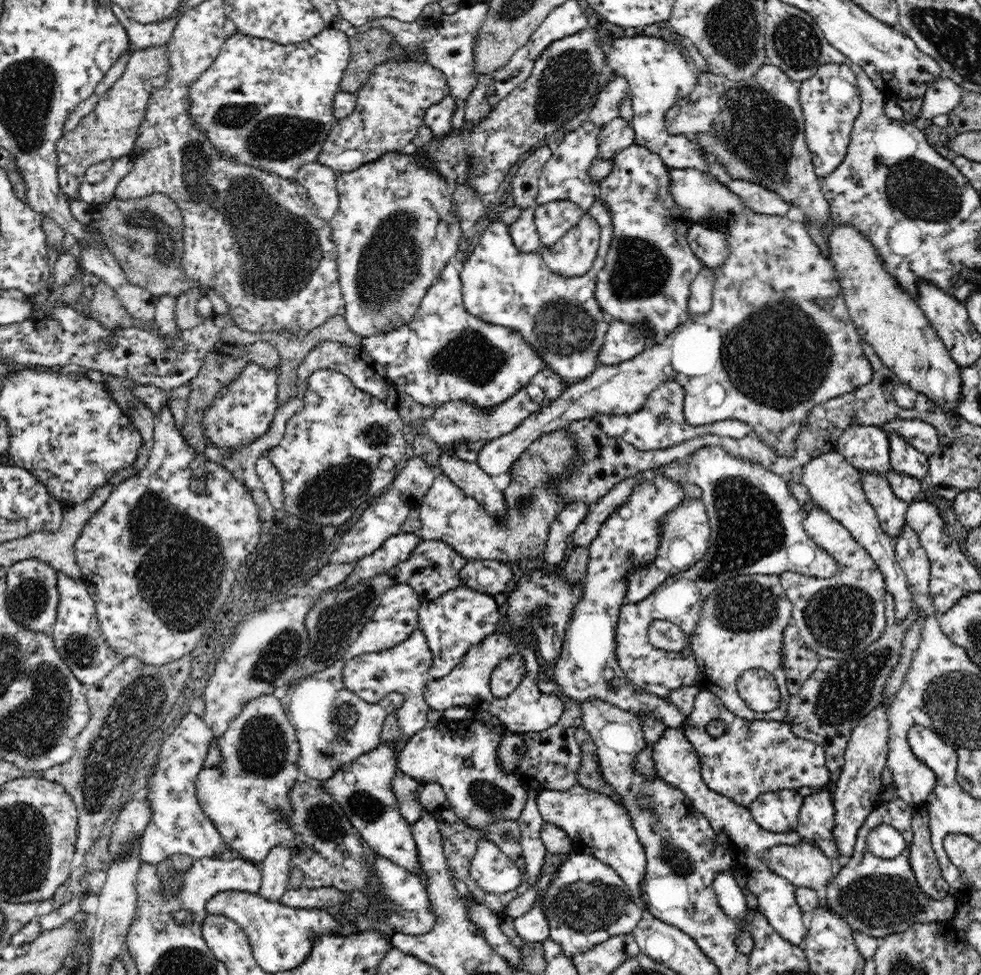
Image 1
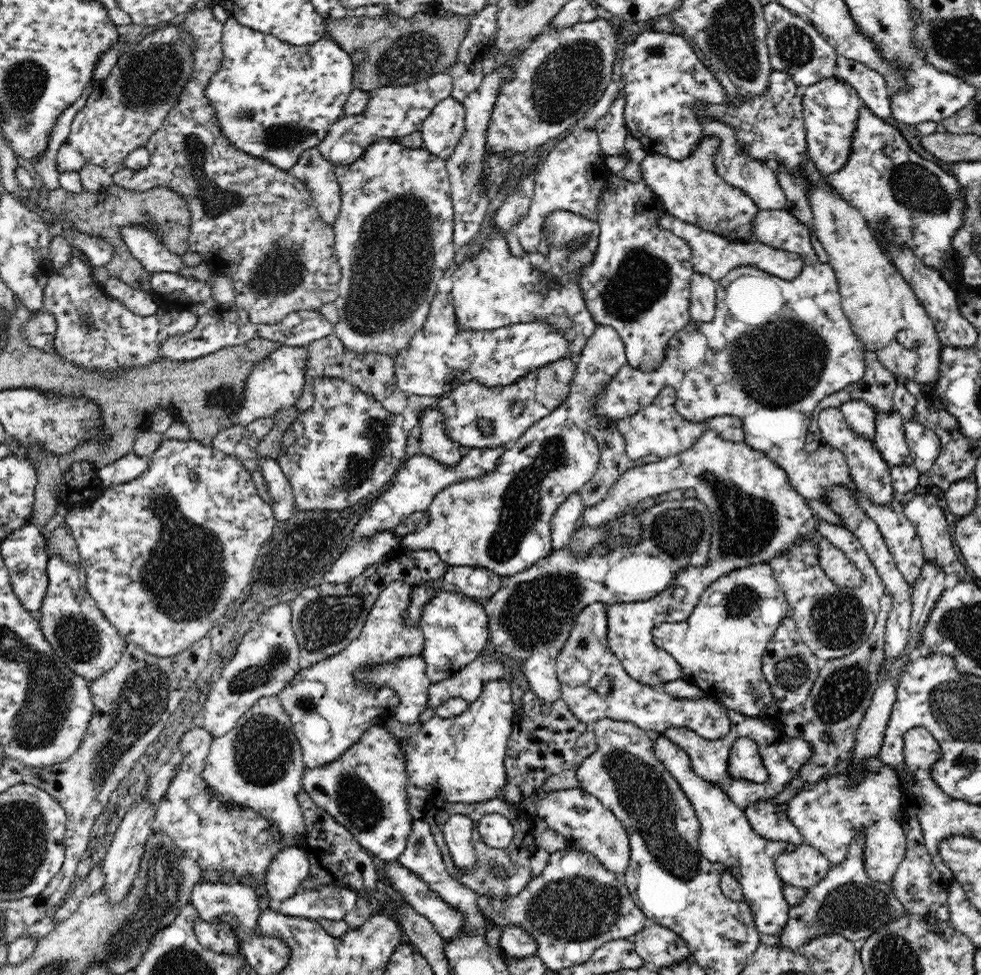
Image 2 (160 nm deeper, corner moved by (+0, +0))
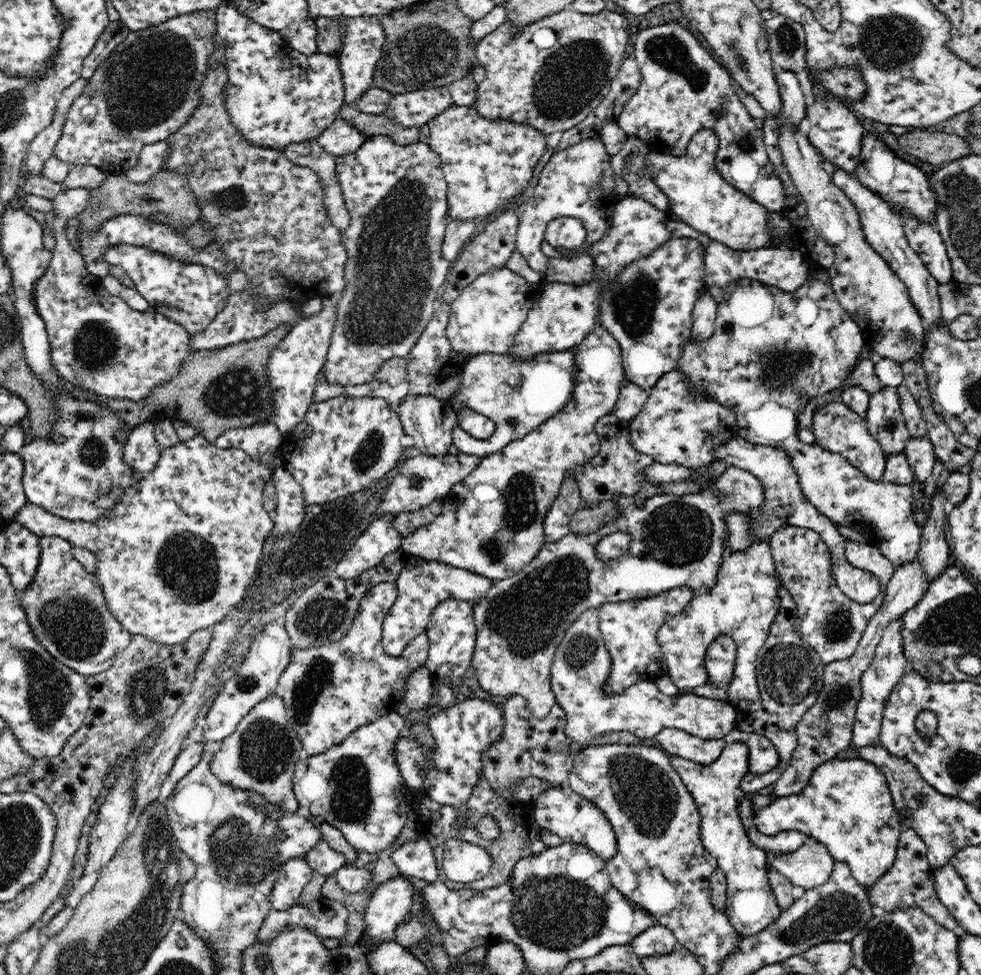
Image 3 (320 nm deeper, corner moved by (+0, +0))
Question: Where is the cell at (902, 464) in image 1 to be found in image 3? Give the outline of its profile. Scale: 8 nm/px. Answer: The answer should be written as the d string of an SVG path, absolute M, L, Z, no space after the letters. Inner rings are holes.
M884 387L870 395L865 414L867 430L885 454L903 453L911 440L895 387Z

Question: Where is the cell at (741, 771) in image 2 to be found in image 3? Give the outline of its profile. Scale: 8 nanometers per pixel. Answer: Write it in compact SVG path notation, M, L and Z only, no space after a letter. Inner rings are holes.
M732 742L711 763L702 765L668 753L670 763L694 798L700 817L700 838L705 850L717 861L726 876L726 917L734 930L742 936L758 934L774 924L781 916L781 908L768 882L766 851L756 847L744 830L738 814L736 790L749 772L749 748L743 742Z

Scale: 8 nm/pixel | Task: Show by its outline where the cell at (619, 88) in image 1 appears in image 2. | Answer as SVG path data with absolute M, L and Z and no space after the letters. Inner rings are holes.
M622 92L610 106L608 112L596 122L595 131L599 136L602 151L607 156L622 155L625 152L625 140L629 130L623 117L626 94Z

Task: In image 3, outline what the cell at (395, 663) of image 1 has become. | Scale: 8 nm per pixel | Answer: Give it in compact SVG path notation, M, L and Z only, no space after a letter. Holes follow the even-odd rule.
M425 667L414 670L406 682L404 698L396 708L398 714L407 716L410 711L426 709L434 694L434 676Z

